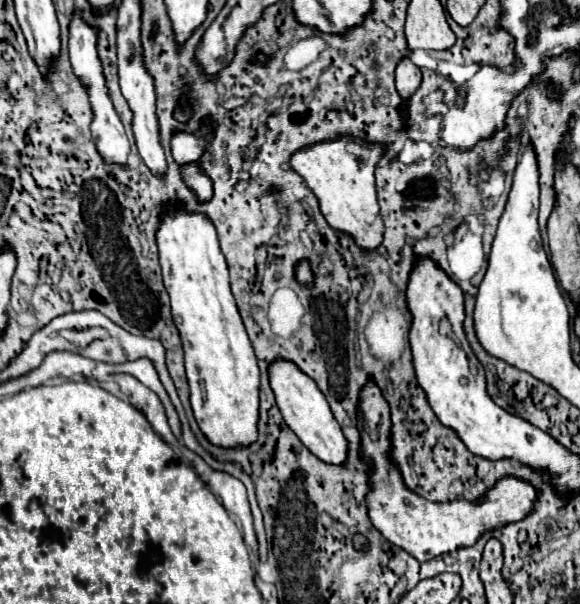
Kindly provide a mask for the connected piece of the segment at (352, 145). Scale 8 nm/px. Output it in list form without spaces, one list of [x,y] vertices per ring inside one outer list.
[[[336,137],[332,141],[306,145],[290,157],[290,167],[306,179],[310,191],[318,197],[320,211],[330,227],[350,233],[362,249],[376,249],[382,243],[384,225],[378,215],[374,167],[384,153],[384,143],[368,143],[358,137]]]

